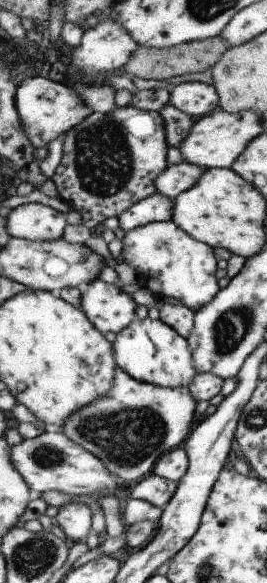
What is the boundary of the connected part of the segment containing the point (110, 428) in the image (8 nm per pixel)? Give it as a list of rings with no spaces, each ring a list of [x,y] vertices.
[[[118,367],[114,387],[110,393],[101,400],[77,411],[62,427],[62,431],[77,441],[86,450],[91,451],[96,457],[105,462],[106,467],[125,479],[129,488],[140,480],[154,473],[157,461],[169,451],[184,447],[192,429],[196,425],[197,399],[193,396],[189,386],[183,388],[165,388],[151,384],[150,382],[138,381],[125,369]]]

